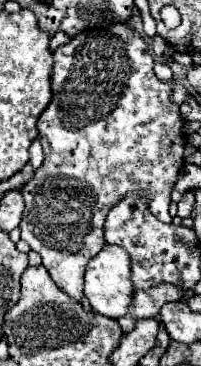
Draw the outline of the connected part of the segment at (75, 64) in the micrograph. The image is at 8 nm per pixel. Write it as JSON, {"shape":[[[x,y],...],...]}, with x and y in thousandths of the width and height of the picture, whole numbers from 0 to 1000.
{"shape":[[[557,60],[527,77],[418,82],[259,142],[259,279],[189,322],[219,443],[109,514],[129,568],[100,628],[109,656],[209,699],[209,721],[279,781],[378,825],[418,814],[408,749],[428,716],[517,672],[517,601],[577,552],[647,525],[736,519],[756,530],[746,579],[806,607],[856,607],[836,563],[846,525],[915,454],[915,328],[896,290],[856,273],[866,213],[836,224],[786,219],[756,191],[766,158],[726,137],[726,109],[637,60]]]}

